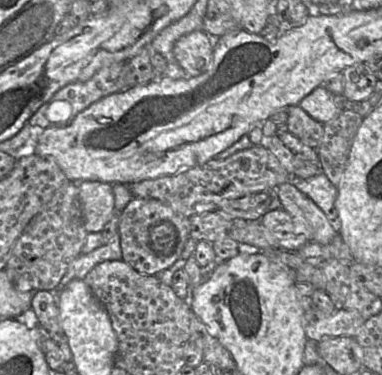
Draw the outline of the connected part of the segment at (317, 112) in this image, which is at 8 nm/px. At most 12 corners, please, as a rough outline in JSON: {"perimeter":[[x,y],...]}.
{"perimeter":[[320,85],[298,105],[324,124],[341,113],[342,99]]}

